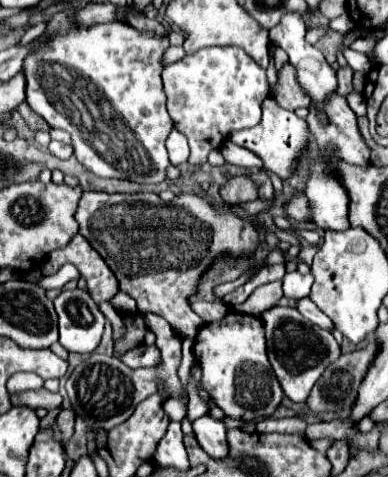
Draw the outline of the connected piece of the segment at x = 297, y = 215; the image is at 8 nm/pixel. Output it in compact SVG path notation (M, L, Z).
M296 194L294 200L286 206L288 218L298 222L308 222L308 198L304 194Z

